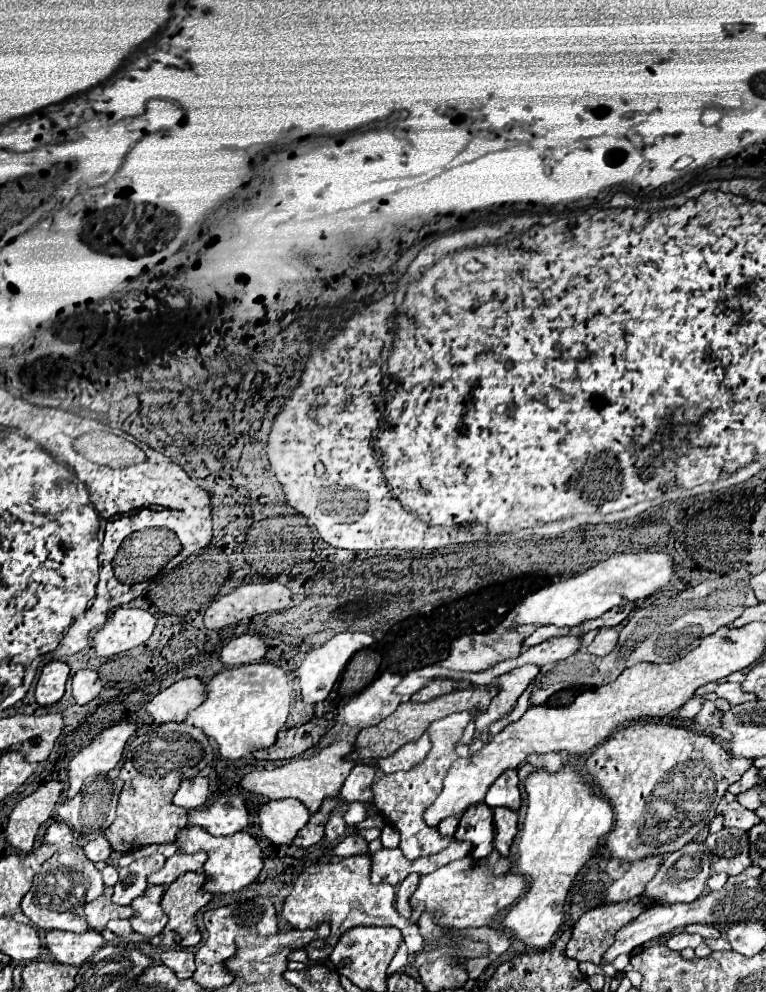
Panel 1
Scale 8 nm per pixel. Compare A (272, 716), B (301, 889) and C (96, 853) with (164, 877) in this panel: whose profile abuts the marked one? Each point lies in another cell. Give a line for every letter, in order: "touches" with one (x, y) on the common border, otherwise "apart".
A: apart
B: apart
C: apart

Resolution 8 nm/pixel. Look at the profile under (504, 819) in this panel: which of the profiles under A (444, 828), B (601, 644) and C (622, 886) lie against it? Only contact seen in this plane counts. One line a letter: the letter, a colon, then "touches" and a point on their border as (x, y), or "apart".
A: apart
B: apart
C: apart

